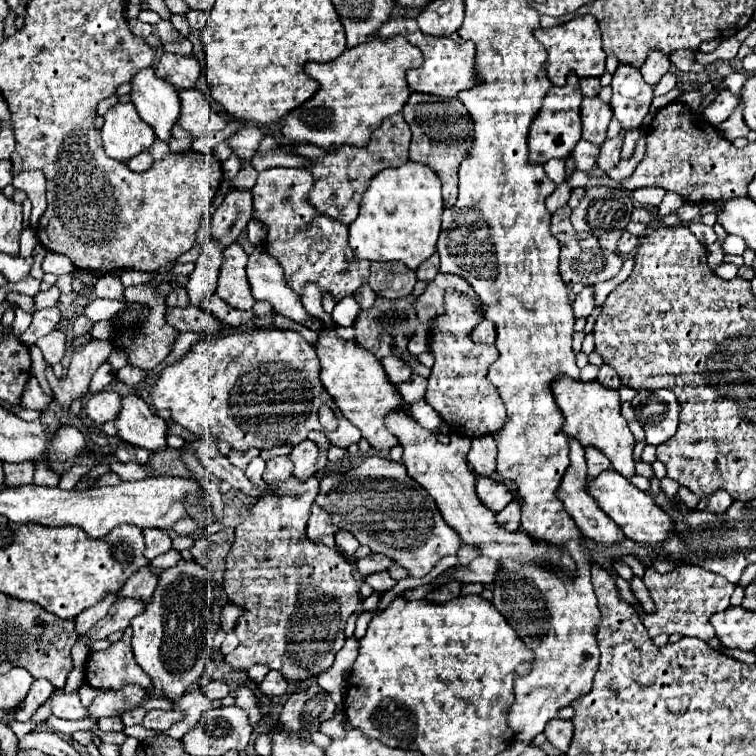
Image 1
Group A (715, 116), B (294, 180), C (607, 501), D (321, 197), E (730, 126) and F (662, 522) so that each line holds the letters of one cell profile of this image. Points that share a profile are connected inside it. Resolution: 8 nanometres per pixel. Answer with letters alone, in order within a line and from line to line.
A
B
C F
D
E

